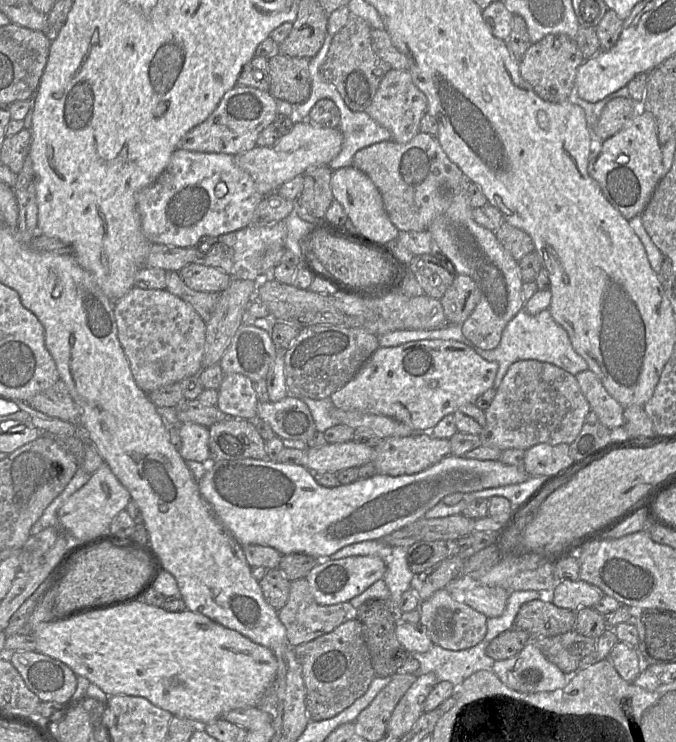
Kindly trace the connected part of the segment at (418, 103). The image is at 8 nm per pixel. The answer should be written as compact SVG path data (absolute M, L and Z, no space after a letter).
M390 69L382 78L371 104L364 111L391 133L393 141L405 144L420 132L420 120L427 113L427 108L427 98L414 84L409 70Z

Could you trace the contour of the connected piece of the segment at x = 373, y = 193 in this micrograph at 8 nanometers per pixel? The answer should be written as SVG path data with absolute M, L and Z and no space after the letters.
M352 166L334 170L330 185L334 199L342 205L351 224L358 232L380 244L387 244L397 239L399 230L385 211L380 191L365 173Z

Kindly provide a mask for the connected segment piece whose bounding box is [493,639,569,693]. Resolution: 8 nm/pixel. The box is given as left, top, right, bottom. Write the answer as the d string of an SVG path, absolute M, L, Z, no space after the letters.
M533 639L515 656L495 661L493 672L505 685L521 693L554 691L563 688L569 678L543 655Z

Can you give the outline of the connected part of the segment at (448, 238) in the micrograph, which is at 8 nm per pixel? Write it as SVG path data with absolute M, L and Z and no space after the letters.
M463 190L426 231L432 238L430 254L445 259L457 274L469 276L480 291L478 305L461 325L462 334L474 347L493 350L499 345L507 324L525 306L521 297L523 281L518 262L499 243L494 232L474 221L472 209L467 191Z

